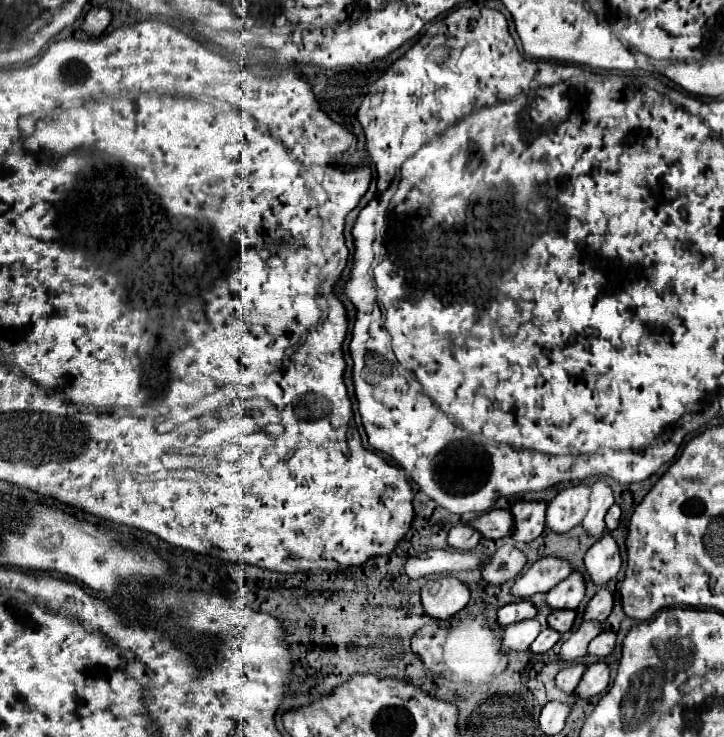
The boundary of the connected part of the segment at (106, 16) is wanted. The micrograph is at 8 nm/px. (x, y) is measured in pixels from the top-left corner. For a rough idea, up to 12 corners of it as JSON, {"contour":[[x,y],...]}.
{"contour":[[92,8],[82,32],[100,36],[112,20],[110,10]]}

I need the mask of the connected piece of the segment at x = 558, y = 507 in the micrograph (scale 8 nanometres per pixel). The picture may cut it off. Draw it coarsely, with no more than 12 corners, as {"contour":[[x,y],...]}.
{"contour":[[584,484],[560,490],[546,508],[546,528],[560,534],[588,510]]}

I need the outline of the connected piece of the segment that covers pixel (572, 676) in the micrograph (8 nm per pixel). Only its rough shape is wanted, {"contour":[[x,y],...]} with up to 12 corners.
{"contour":[[566,666],[556,676],[556,686],[572,694],[586,666]]}

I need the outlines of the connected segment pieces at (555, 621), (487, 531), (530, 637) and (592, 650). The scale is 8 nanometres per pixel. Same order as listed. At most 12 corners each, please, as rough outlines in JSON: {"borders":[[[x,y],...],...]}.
{"borders":[[[552,610],[548,626],[560,634],[570,632],[574,610]],[[494,510],[474,518],[470,526],[484,538],[512,534],[510,510]],[[538,620],[504,628],[504,646],[528,650],[540,634]],[[600,632],[588,654],[602,660],[616,644],[614,632]]]}

